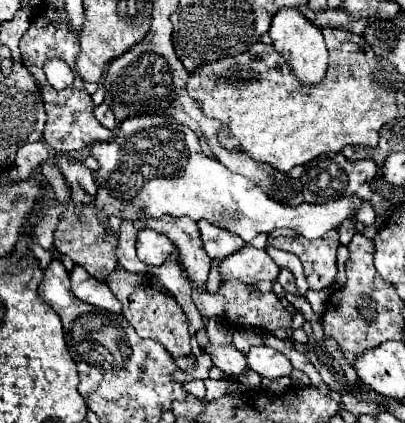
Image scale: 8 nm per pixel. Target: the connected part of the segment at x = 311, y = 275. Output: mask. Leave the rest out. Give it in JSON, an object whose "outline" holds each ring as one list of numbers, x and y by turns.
{"outline":[[336,228,316,240,308,240,304,236,298,236,298,238,276,236,272,240,272,246,292,252,300,258,310,290,324,290,334,284,334,278,338,272,336,250,340,246]]}

